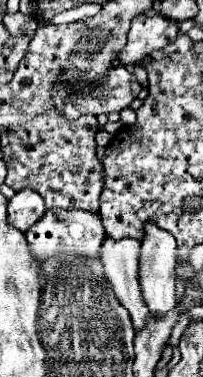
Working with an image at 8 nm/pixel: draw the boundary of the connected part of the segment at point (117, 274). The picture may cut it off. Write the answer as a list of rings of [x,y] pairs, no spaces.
[[[110,237],[102,243],[102,263],[110,285],[118,301],[128,309],[134,329],[142,331],[146,327],[150,311],[142,299],[140,279],[138,279],[138,257],[140,257],[140,241],[136,239],[120,239],[114,241]]]

